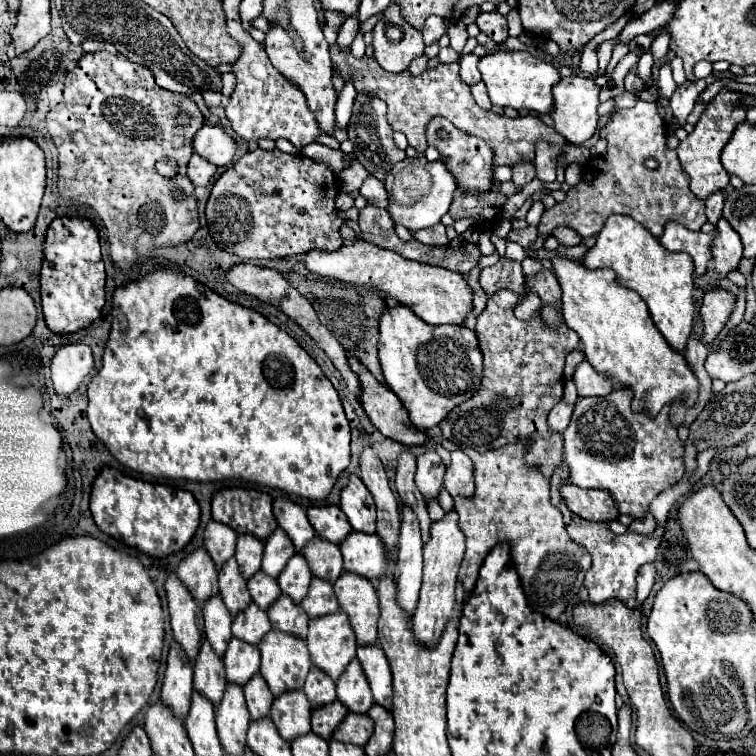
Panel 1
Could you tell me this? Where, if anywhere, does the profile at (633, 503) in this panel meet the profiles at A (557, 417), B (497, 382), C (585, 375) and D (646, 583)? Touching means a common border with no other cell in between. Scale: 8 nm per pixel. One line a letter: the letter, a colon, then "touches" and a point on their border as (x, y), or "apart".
A: touches (570, 417)
B: touches (562, 446)
C: touches (598, 395)
D: apart

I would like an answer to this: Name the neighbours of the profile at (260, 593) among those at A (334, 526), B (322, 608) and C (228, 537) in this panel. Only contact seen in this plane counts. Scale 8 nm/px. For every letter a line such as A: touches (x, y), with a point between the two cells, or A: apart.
A: apart
B: apart
C: apart

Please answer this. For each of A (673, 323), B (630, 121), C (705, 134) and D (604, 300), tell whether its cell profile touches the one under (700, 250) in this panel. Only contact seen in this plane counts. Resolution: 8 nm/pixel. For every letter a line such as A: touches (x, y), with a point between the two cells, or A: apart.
A: touches (679, 251)
B: touches (681, 224)
C: apart
D: apart

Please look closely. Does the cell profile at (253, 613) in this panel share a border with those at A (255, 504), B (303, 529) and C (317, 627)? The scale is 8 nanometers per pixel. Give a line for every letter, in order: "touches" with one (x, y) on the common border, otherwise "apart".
A: apart
B: apart
C: apart

